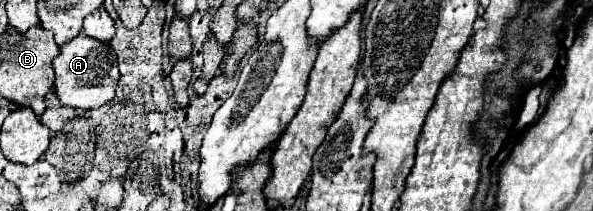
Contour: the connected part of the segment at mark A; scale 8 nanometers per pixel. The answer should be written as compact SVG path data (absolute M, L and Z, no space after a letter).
M80 32L76 38L72 38L68 44L60 48L60 54L52 60L52 66L56 72L54 92L62 104L82 110L94 110L114 98L120 74L116 54L112 52L108 42L94 40Z

